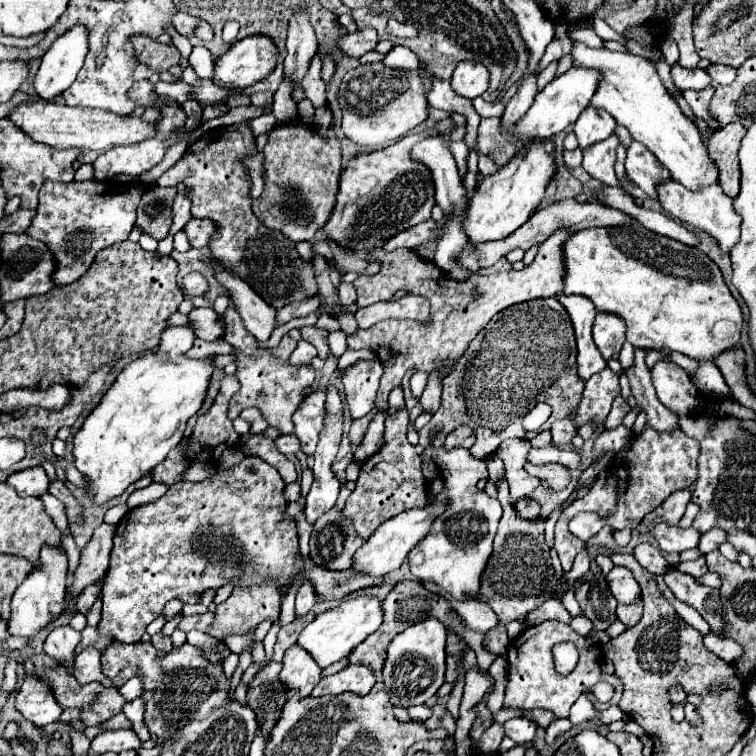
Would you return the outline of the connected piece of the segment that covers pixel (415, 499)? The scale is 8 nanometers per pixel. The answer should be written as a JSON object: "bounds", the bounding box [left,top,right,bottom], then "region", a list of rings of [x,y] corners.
{"bounds":[342,409,426,539],"region":[[[402,409],[386,419],[384,439],[386,445],[380,447],[378,453],[368,457],[360,467],[360,477],[356,481],[356,489],[350,493],[342,515],[350,517],[356,533],[363,539],[368,539],[384,519],[392,519],[398,513],[414,507],[426,507],[426,487],[424,475],[420,471],[420,455],[414,445],[406,439],[408,427],[408,411]]]}

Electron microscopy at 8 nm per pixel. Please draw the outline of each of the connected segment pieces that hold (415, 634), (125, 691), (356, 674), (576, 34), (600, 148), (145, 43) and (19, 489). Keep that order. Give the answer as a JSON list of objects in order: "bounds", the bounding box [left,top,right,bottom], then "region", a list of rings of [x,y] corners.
[{"bounds":[382,617,446,707],"region":[[[430,617],[416,625],[410,625],[394,641],[390,641],[386,651],[386,661],[382,667],[382,681],[386,693],[390,693],[390,703],[396,707],[412,707],[426,703],[444,683],[444,663],[446,663],[446,627]]]},{"bounds":[119,677,144,701],"region":[[[132,677],[128,680],[128,683],[125,683],[119,688],[119,692],[127,701],[131,701],[142,695],[144,686],[138,677]]]},{"bounds":[312,665,376,697],"region":[[[348,665],[342,671],[324,677],[316,689],[312,691],[314,697],[320,695],[328,695],[328,693],[342,693],[342,691],[352,691],[352,693],[368,693],[372,689],[372,685],[376,683],[374,673],[370,673],[370,669],[366,669],[366,665]]]},{"bounds":[568,27,604,47],"region":[[[582,27],[582,29],[574,29],[574,31],[570,31],[568,33],[572,39],[576,39],[576,41],[582,41],[582,43],[586,43],[586,45],[590,45],[590,47],[604,47],[604,39],[600,39],[592,29],[586,29],[586,27]]]},{"bounds":[582,133,620,187],"region":[[[612,133],[606,141],[600,141],[598,145],[592,145],[590,149],[584,149],[584,161],[582,167],[598,181],[620,187],[618,177],[614,175],[614,163],[616,163],[616,147],[618,147],[618,135]]]},{"bounds":[132,35,180,73],"region":[[[140,35],[140,39],[136,39],[132,45],[138,61],[152,67],[154,71],[162,73],[174,65],[180,65],[180,51],[174,45],[158,43],[156,39],[146,35]]]},{"bounds":[6,467,50,497],"region":[[[32,467],[12,473],[6,479],[6,483],[18,493],[18,497],[30,497],[30,495],[44,495],[48,491],[50,479],[42,467]]]}]

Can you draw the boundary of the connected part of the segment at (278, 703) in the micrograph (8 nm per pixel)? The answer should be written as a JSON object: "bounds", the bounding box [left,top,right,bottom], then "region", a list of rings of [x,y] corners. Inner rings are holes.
{"bounds":[246,679,288,741],"region":[[[278,679],[268,681],[266,685],[260,687],[250,687],[246,693],[248,705],[256,711],[260,733],[264,741],[268,741],[274,725],[278,723],[278,717],[282,715],[282,707],[288,701],[288,691],[286,685],[282,685]]]}

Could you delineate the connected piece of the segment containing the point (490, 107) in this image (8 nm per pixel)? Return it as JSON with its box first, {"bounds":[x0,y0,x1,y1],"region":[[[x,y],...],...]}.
{"bounds":[472,79,524,117],"region":[[[518,79],[516,83],[514,83],[514,87],[510,87],[508,91],[506,91],[506,95],[498,101],[498,103],[486,103],[482,97],[476,97],[472,100],[474,109],[478,111],[478,115],[480,117],[500,117],[502,113],[504,113],[504,107],[506,107],[506,103],[514,97],[514,93],[520,89],[520,85],[522,85],[522,81],[524,79]]]}

